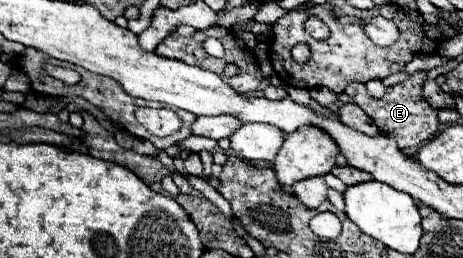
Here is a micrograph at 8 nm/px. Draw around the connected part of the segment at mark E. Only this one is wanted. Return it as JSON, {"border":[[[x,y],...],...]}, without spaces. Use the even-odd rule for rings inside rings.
{"border":[[[415,72],[409,80],[388,88],[381,100],[371,98],[371,94],[365,88],[365,84],[361,84],[361,82],[349,82],[347,88],[345,88],[345,94],[351,96],[353,102],[357,106],[361,106],[371,116],[371,120],[379,126],[379,130],[385,136],[393,138],[401,150],[405,150],[405,148],[417,148],[423,142],[431,140],[437,134],[437,130],[439,130],[437,110],[431,108],[421,98],[421,86],[423,86],[425,80],[427,80],[425,72]]]}

